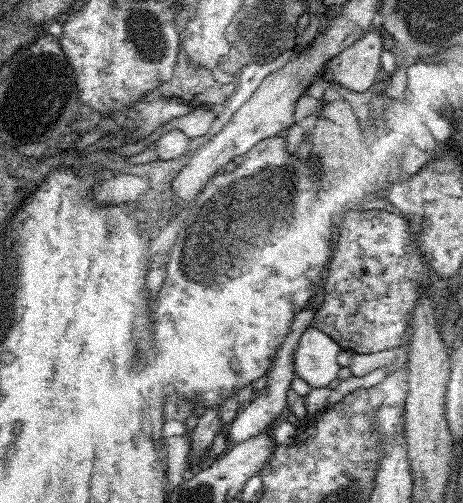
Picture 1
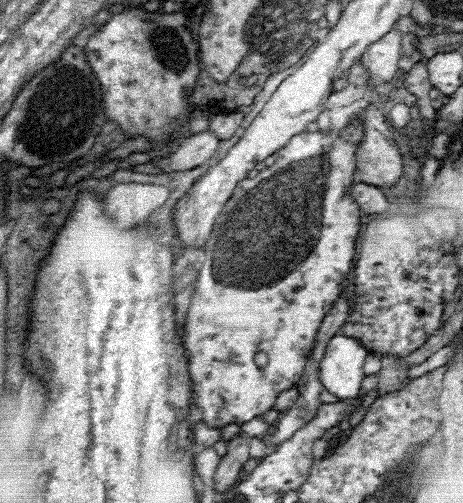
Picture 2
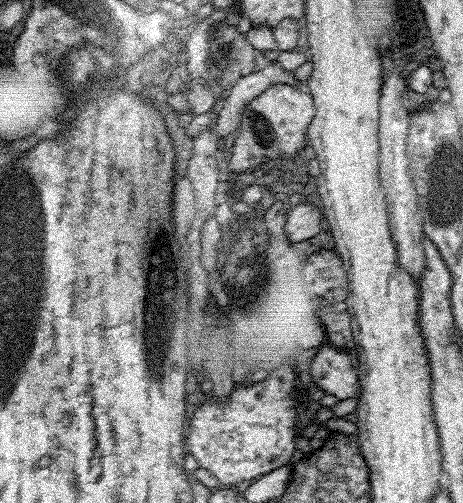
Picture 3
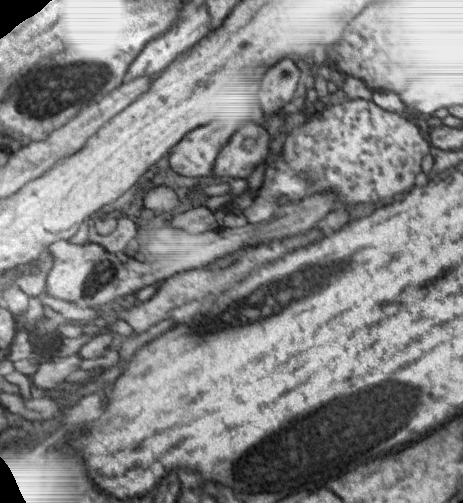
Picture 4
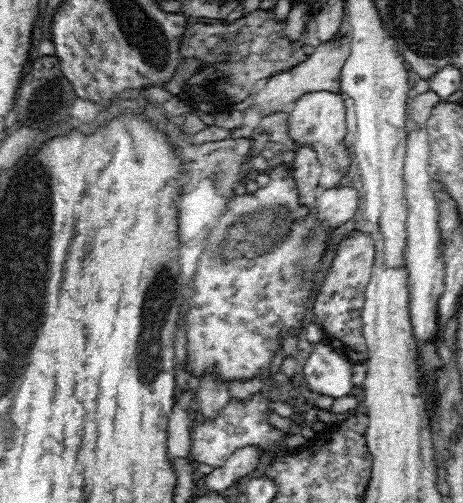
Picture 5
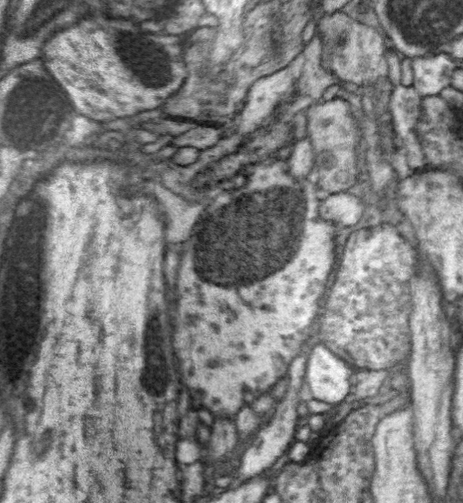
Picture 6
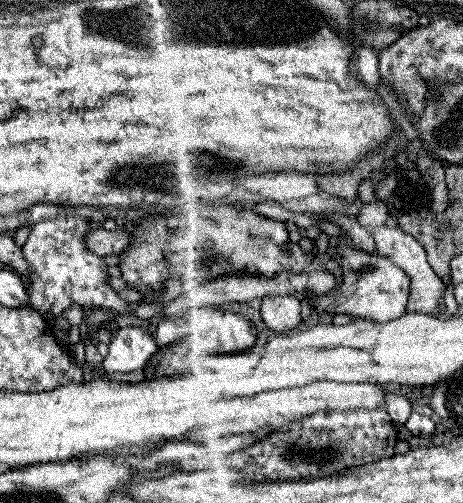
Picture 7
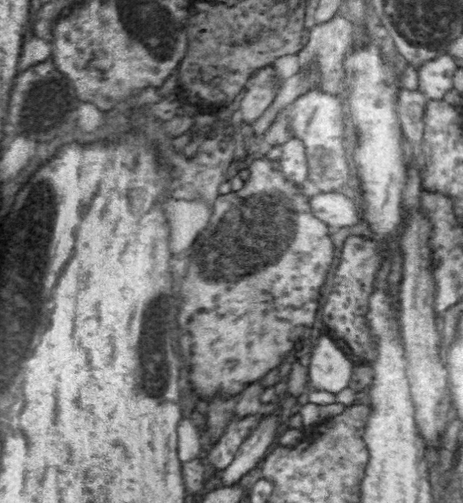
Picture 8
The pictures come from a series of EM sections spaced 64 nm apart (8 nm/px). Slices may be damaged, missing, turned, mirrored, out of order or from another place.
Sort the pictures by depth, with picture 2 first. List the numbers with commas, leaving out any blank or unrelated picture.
2, 1, 6, 8, 5, 7, 3, 4

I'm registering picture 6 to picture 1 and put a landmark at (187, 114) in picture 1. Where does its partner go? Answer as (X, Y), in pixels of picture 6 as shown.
(195, 132)

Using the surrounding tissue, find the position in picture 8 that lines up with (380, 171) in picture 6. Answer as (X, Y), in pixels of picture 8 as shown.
(384, 182)

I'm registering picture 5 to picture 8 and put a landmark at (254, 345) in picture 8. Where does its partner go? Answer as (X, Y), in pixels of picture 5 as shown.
(243, 348)

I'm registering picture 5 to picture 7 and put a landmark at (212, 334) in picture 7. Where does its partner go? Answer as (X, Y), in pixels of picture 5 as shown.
(342, 280)

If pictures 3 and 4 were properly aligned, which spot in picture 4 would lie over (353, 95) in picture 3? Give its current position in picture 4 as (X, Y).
(20, 215)

